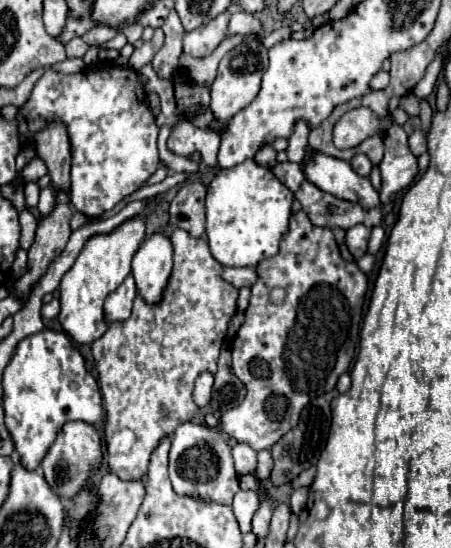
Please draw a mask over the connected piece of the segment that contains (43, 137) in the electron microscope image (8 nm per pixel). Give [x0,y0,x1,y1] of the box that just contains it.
[34,122,72,190]

